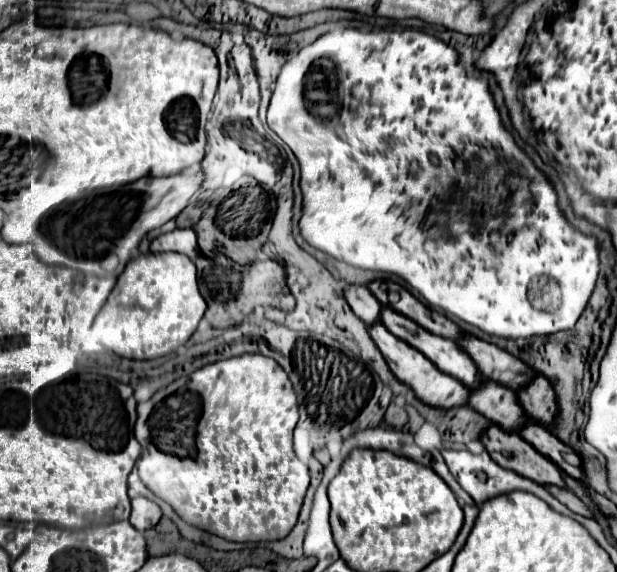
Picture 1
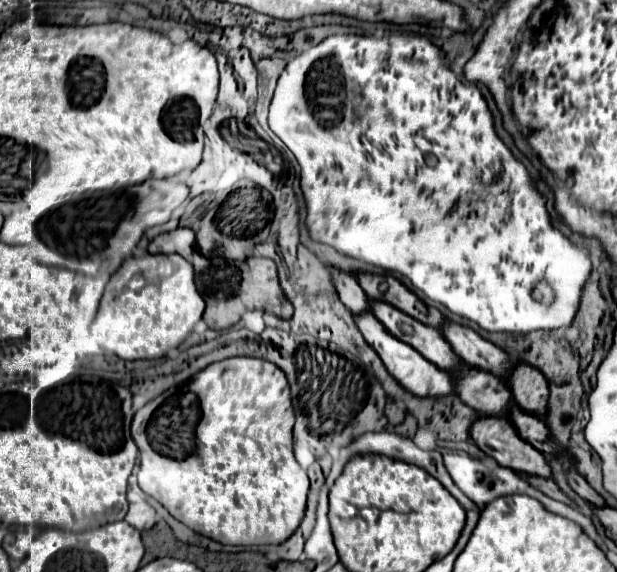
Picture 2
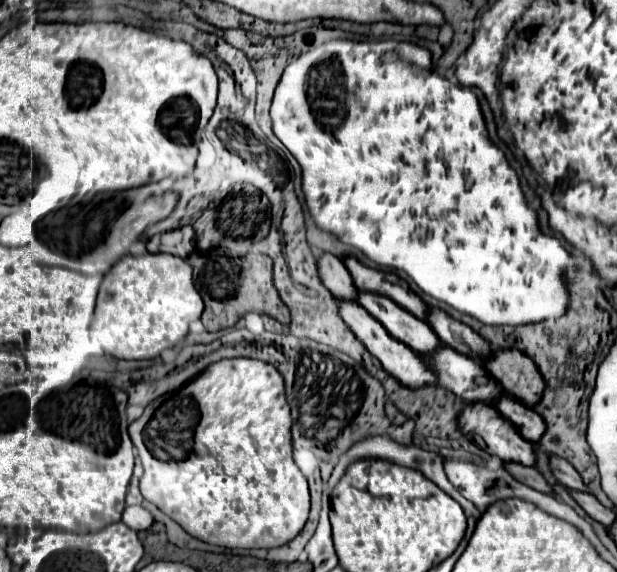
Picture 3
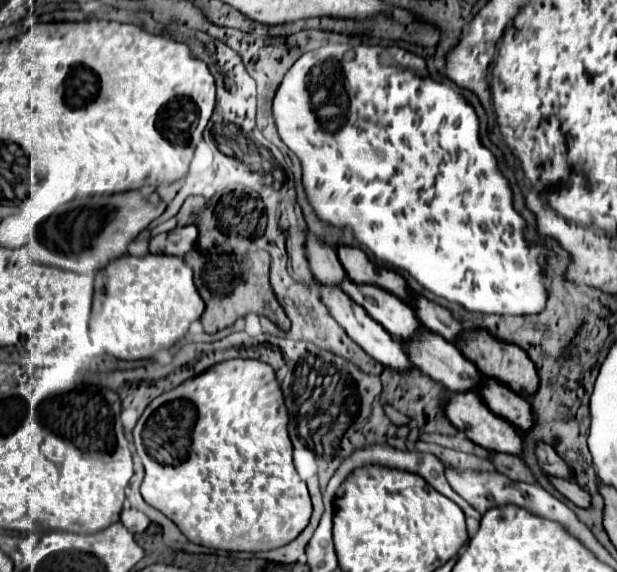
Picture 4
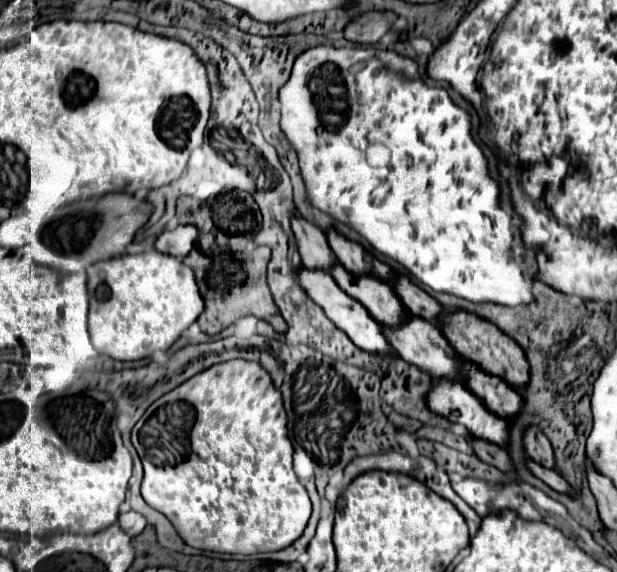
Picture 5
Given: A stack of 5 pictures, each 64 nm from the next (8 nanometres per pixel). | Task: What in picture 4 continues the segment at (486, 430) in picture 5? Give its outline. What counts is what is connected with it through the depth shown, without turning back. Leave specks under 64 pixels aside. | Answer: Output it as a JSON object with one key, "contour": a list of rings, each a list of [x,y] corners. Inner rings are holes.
{"contour":[[[450,394],[448,402],[444,402],[444,412],[448,414],[448,420],[458,430],[466,432],[466,436],[478,446],[490,452],[506,452],[506,454],[518,454],[518,456],[522,454],[522,438],[516,434],[514,426],[508,420],[492,414],[492,410],[488,410],[488,406],[478,394]]]}

